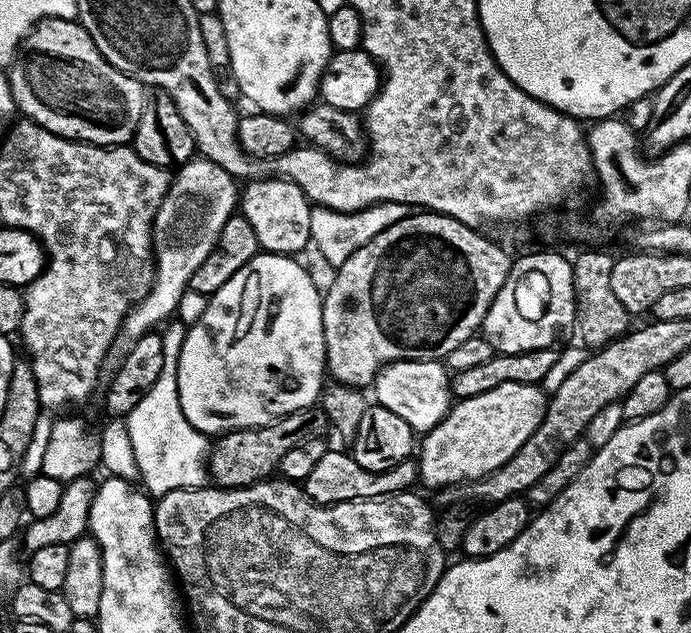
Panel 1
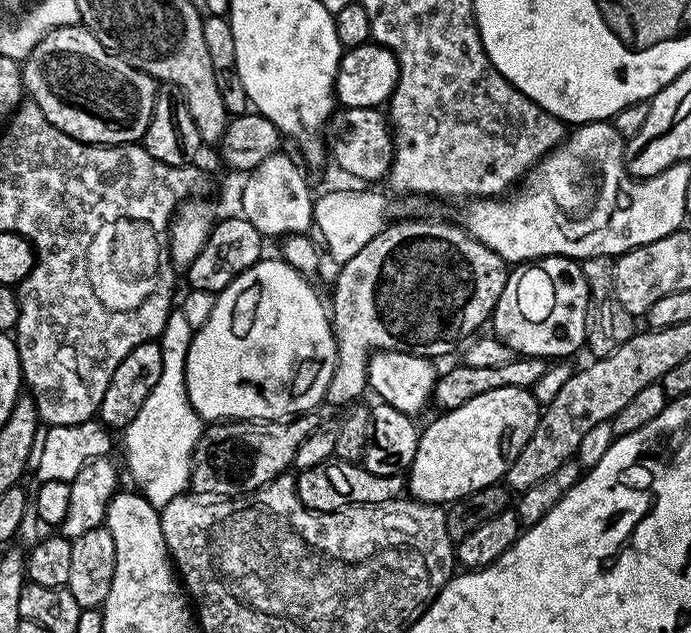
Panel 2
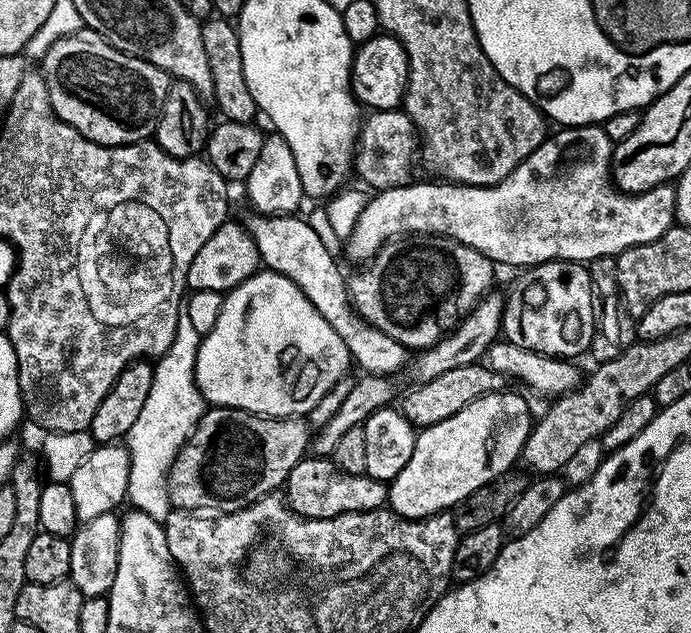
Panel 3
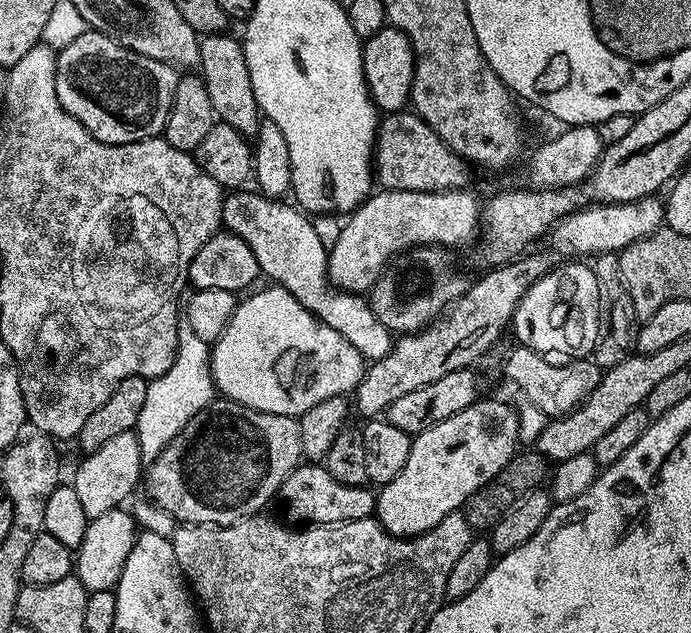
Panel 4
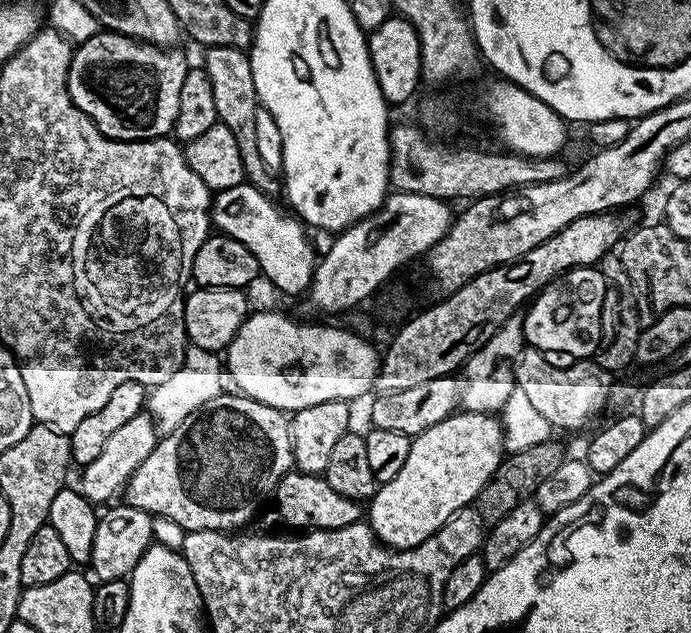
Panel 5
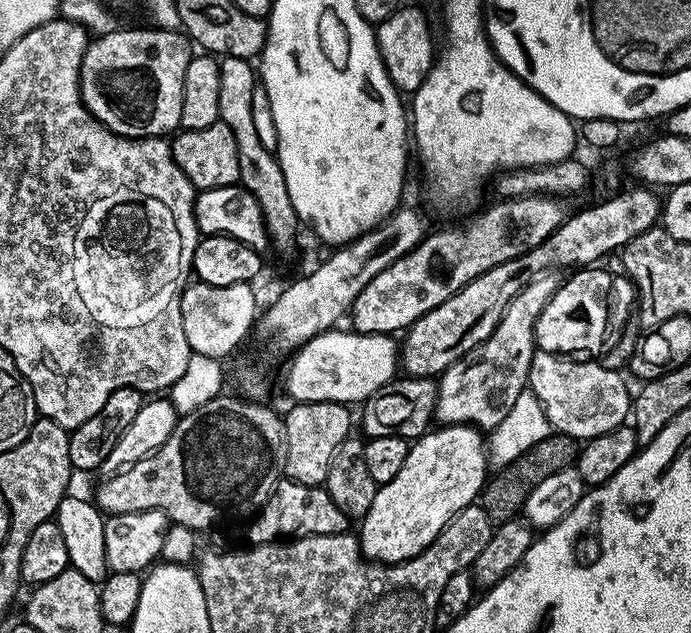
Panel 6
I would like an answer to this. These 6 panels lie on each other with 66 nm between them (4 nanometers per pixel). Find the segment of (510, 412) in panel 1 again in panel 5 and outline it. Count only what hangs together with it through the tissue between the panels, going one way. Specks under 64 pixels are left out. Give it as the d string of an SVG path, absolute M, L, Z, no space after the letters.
M460 410L438 422L438 426L430 426L430 430L414 437L402 470L398 470L390 482L379 485L367 505L366 520L372 525L372 533L381 544L393 550L413 548L426 542L426 538L437 532L454 513L475 501L505 455L504 425L495 415Z

